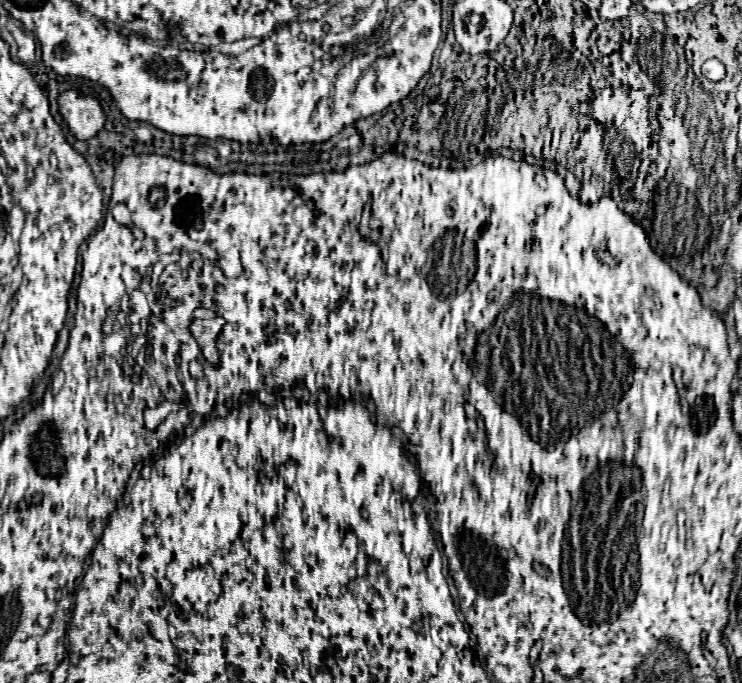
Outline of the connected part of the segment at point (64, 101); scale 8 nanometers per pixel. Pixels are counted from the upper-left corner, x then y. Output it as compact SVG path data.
M67 90L59 96L59 112L77 140L93 138L105 124L101 104L93 96L83 96L77 90Z

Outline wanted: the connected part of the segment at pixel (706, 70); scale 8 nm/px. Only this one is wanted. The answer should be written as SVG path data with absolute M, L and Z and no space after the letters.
M711 58L702 65L701 72L709 80L717 82L725 76L725 67L717 58Z

